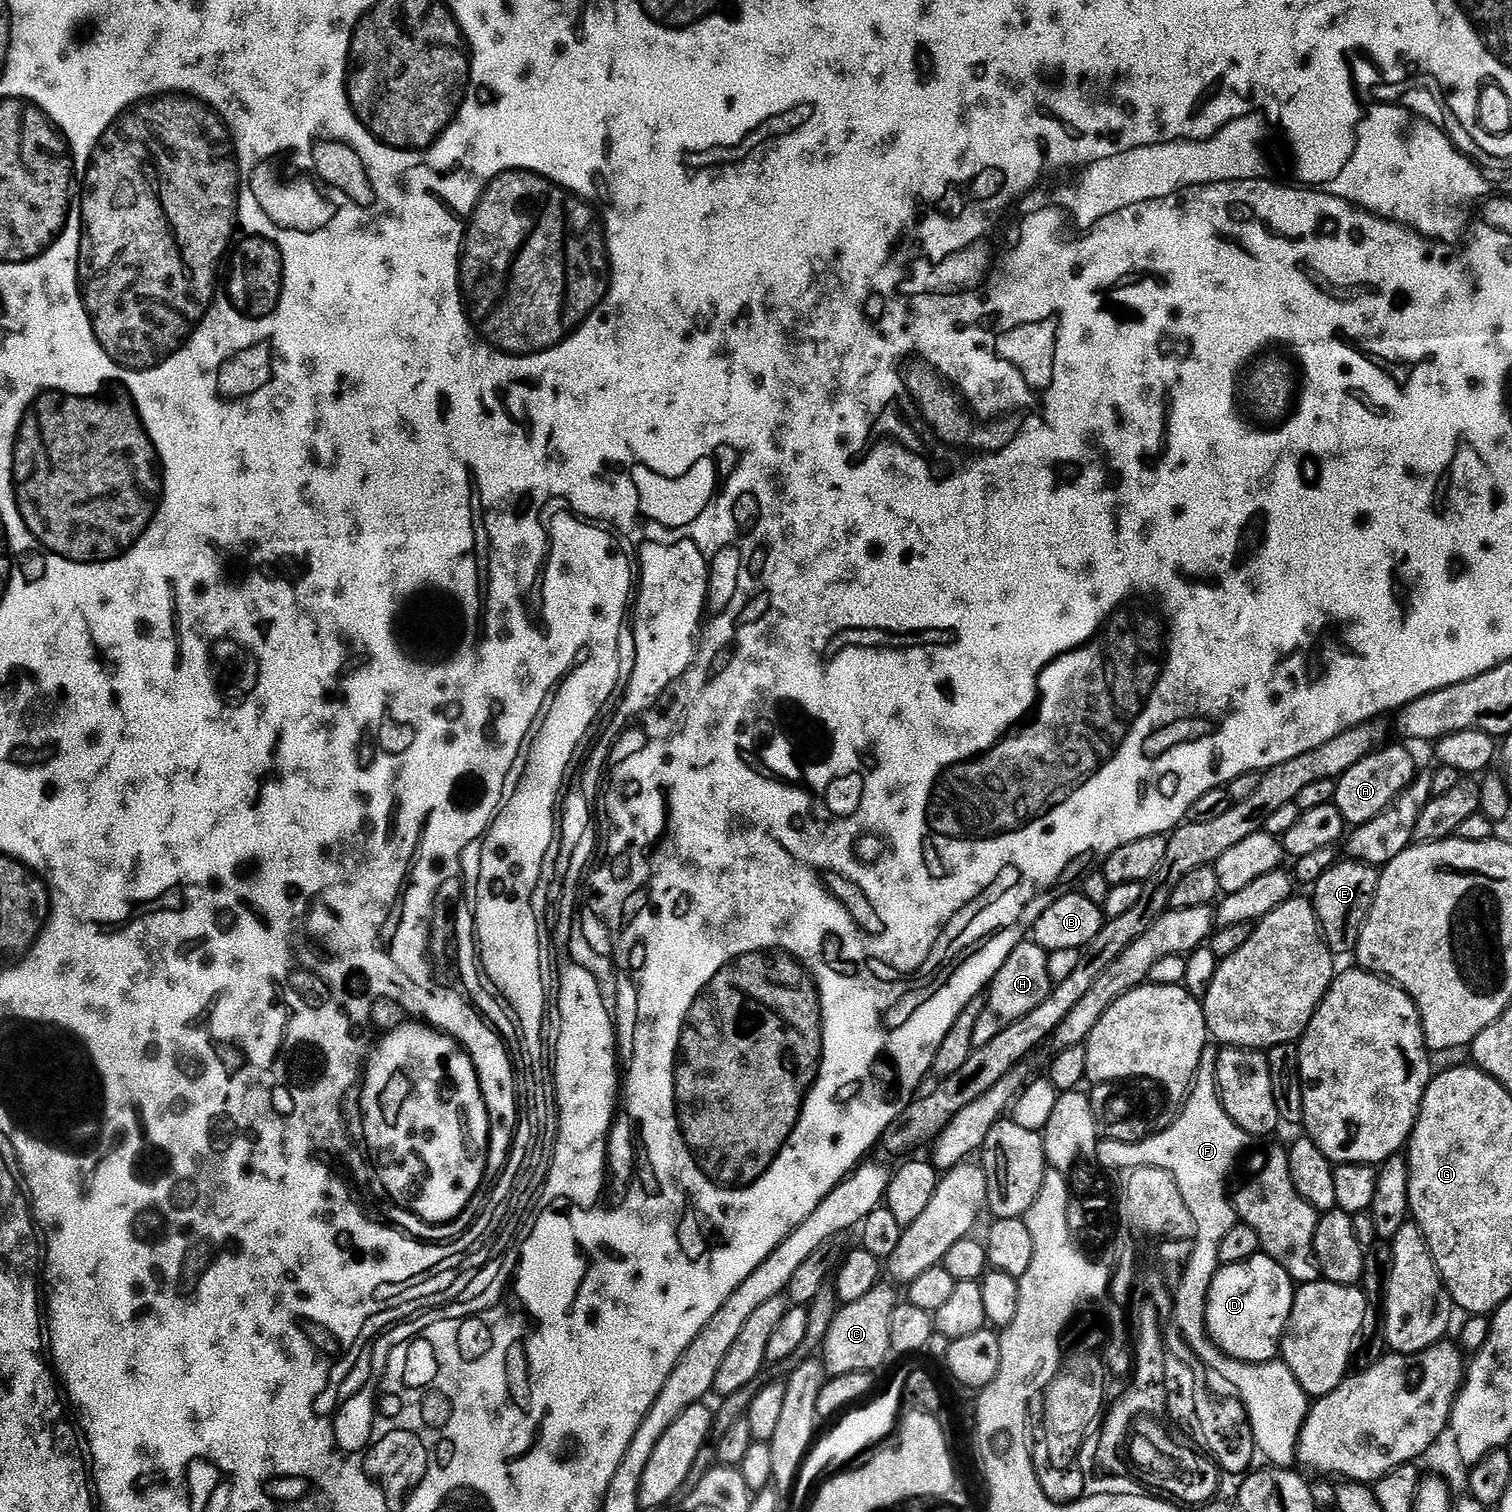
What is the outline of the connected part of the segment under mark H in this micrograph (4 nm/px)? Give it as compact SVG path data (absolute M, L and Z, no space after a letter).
M1026 938L1006 958L1002 970L998 970L996 977L986 989L984 1009L978 1014L978 1022L974 1026L973 1049L986 1046L995 1036L1002 1034L1006 1026L1014 1026L1018 1018L1030 1014L1030 1010L1038 1010L1042 1002L1052 993L1053 982L1048 973L1048 953L1042 946L1038 946L1031 939Z

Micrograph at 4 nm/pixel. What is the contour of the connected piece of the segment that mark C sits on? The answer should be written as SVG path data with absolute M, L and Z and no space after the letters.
M888 1282L876 1284L858 1302L843 1305L830 1322L822 1345L822 1363L829 1377L851 1372L875 1373L893 1355L890 1346L890 1317L898 1303L896 1292Z

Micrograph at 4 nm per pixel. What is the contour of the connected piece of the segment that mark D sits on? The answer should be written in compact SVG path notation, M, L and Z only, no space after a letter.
M1265 1254L1250 1258L1246 1262L1226 1264L1217 1267L1212 1285L1208 1291L1208 1305L1204 1315L1204 1323L1208 1325L1208 1335L1213 1344L1233 1360L1241 1360L1243 1364L1262 1364L1275 1361L1280 1356L1280 1340L1290 1318L1290 1310L1294 1306L1297 1285L1291 1276L1274 1258Z

